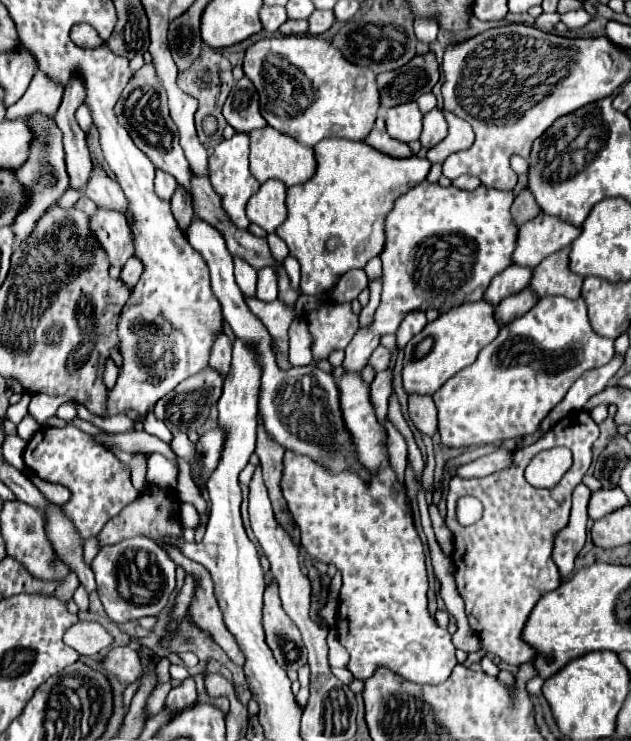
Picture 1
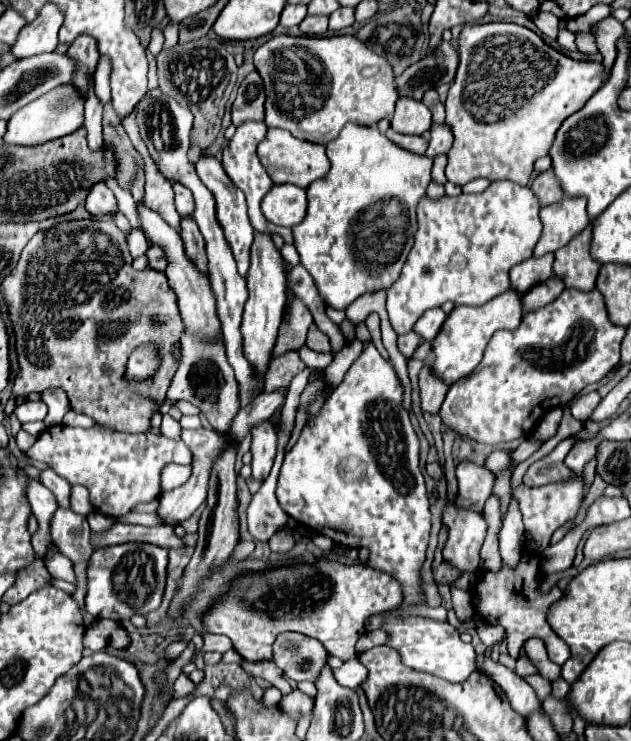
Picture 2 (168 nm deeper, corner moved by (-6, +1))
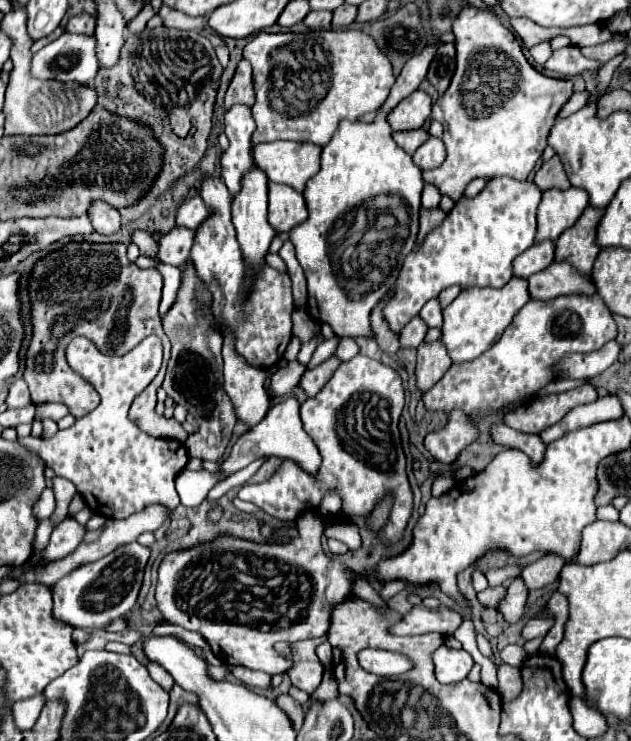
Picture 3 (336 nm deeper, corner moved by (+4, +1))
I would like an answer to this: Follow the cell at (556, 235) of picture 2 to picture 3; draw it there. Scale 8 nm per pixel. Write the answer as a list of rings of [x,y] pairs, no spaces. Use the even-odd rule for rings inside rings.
[[[582,188],[548,190],[538,206],[538,234],[536,244],[544,240],[558,240],[588,206],[588,194]]]

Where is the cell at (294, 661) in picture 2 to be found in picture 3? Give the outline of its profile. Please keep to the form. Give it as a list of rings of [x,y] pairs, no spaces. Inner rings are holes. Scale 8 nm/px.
[[[328,632],[322,638],[302,640],[302,642],[278,642],[274,648],[284,654],[292,662],[292,668],[286,670],[286,676],[290,678],[292,686],[306,690],[312,694],[320,680],[322,680],[322,664],[316,656],[316,646],[328,639]]]

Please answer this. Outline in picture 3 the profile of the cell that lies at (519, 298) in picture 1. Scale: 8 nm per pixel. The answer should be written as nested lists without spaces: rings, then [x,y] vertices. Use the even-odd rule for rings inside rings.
[[[552,262],[546,270],[528,278],[532,300],[552,300],[564,294],[592,294],[594,284],[582,278],[570,264]]]

